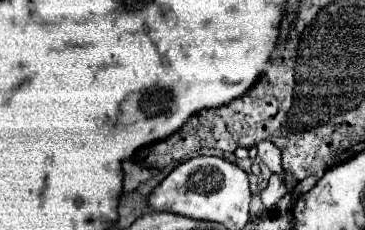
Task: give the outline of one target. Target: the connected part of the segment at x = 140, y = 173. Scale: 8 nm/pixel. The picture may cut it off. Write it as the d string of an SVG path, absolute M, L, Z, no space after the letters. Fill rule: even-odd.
M123 162L123 168L125 168L125 180L123 180L123 190L125 192L135 190L141 182L145 182L151 176L147 168L137 168L131 162Z

